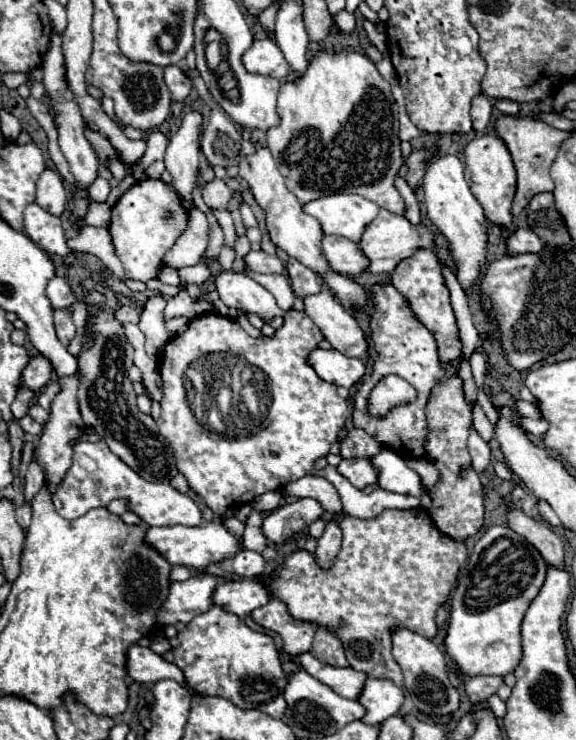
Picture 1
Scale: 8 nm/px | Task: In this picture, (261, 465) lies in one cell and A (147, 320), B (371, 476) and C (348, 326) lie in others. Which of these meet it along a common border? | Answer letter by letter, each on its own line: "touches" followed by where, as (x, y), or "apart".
A: touches (165, 345)
B: touches (348, 479)
C: touches (314, 323)

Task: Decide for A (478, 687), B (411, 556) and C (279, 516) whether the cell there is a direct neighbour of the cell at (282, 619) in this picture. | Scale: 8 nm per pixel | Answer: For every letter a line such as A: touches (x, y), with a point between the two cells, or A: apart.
A: apart
B: touches (291, 613)
C: apart

